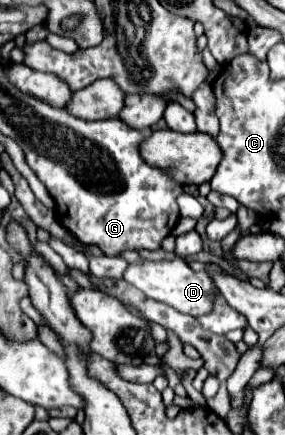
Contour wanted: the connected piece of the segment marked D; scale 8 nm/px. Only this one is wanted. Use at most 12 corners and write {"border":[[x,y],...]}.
{"border":[[185,261],[131,263],[125,281],[185,315],[213,309],[209,271]]}

